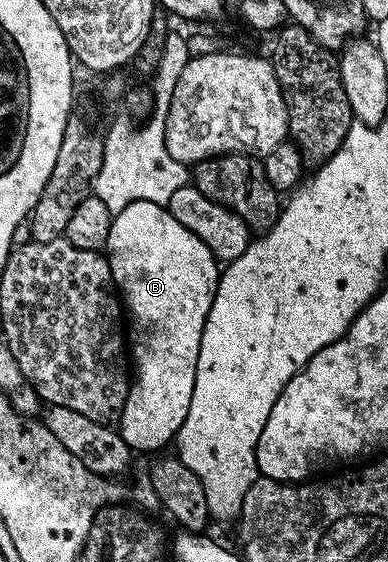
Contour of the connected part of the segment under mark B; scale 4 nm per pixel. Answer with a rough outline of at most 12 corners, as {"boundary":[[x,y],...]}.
{"boundary":[[168,206],[114,215],[105,251],[135,368],[130,452],[176,440],[219,260]]}

